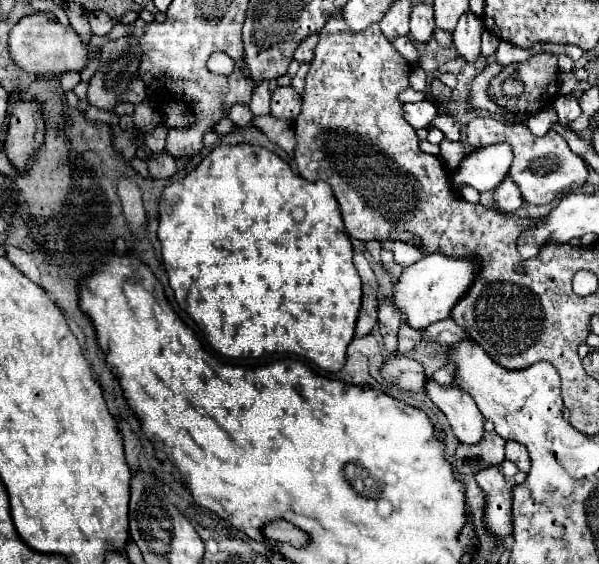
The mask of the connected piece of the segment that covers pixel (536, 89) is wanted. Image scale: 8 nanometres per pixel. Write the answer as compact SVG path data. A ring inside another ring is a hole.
M539 52L539 54L531 56L531 58L525 60L525 62L505 66L505 70L491 80L487 94L489 94L489 98L491 98L493 102L497 102L499 106L503 106L503 108L507 108L507 110L511 110L511 112L515 112L515 114L529 116L531 112L541 110L541 108L547 106L547 102L549 102L549 100L547 100L547 90L549 90L549 86L551 86L551 102L553 102L553 98L557 96L557 72L559 72L557 56L555 56L555 54L549 54L549 52ZM507 78L517 78L517 80L523 82L523 92L521 92L519 96L505 96L505 94L503 94L503 88L501 88L501 86L503 86L503 82L505 82Z

